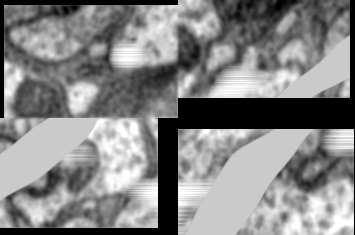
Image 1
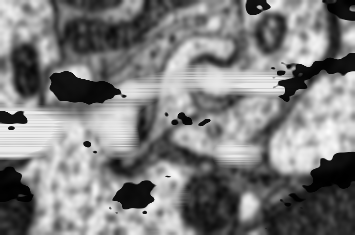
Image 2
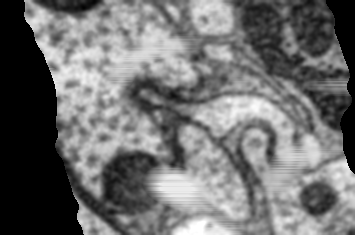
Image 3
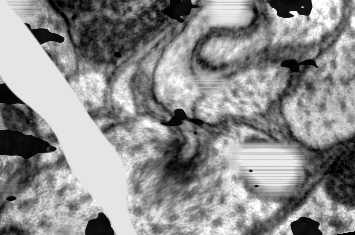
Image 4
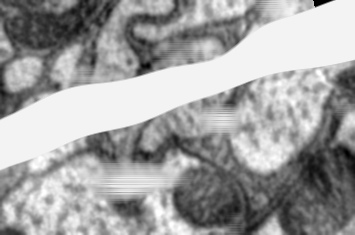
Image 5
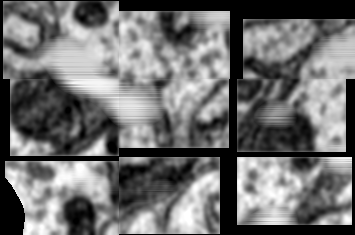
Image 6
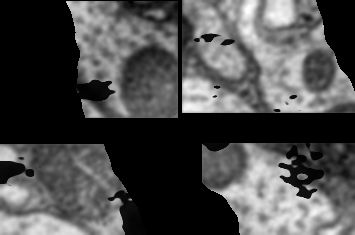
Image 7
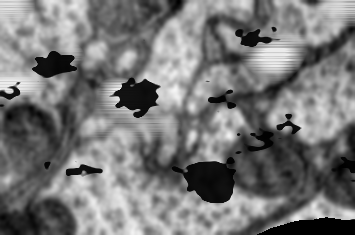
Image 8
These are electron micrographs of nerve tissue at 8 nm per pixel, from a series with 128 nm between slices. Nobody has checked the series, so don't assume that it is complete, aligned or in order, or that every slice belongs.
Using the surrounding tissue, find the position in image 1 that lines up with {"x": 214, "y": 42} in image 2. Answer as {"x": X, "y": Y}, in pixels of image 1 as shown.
{"x": 1, "y": 139}

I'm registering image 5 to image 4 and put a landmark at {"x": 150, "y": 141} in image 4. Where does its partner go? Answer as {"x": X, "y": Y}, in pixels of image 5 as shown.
{"x": 88, "y": 176}

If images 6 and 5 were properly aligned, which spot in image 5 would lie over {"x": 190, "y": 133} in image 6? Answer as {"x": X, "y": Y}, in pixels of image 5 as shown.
{"x": 135, "y": 162}

